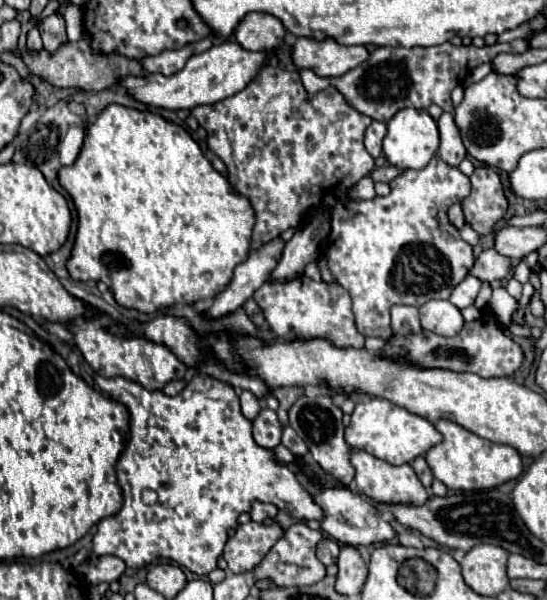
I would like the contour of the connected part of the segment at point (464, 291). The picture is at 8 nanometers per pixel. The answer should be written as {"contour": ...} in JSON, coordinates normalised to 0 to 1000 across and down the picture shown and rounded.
{"contour":[[[850,460],[850,467],[828,480],[828,487],[821,493],[821,503],[832,507],[839,517],[846,517],[846,513],[865,507],[876,480],[879,480],[879,467],[876,463]]]}

